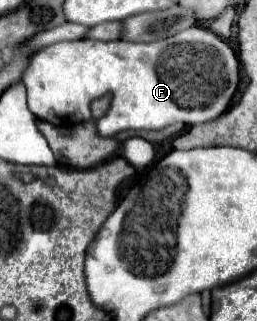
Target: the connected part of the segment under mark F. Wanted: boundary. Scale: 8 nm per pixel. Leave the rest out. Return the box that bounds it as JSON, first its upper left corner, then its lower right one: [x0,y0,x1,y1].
[23,27,241,137]

